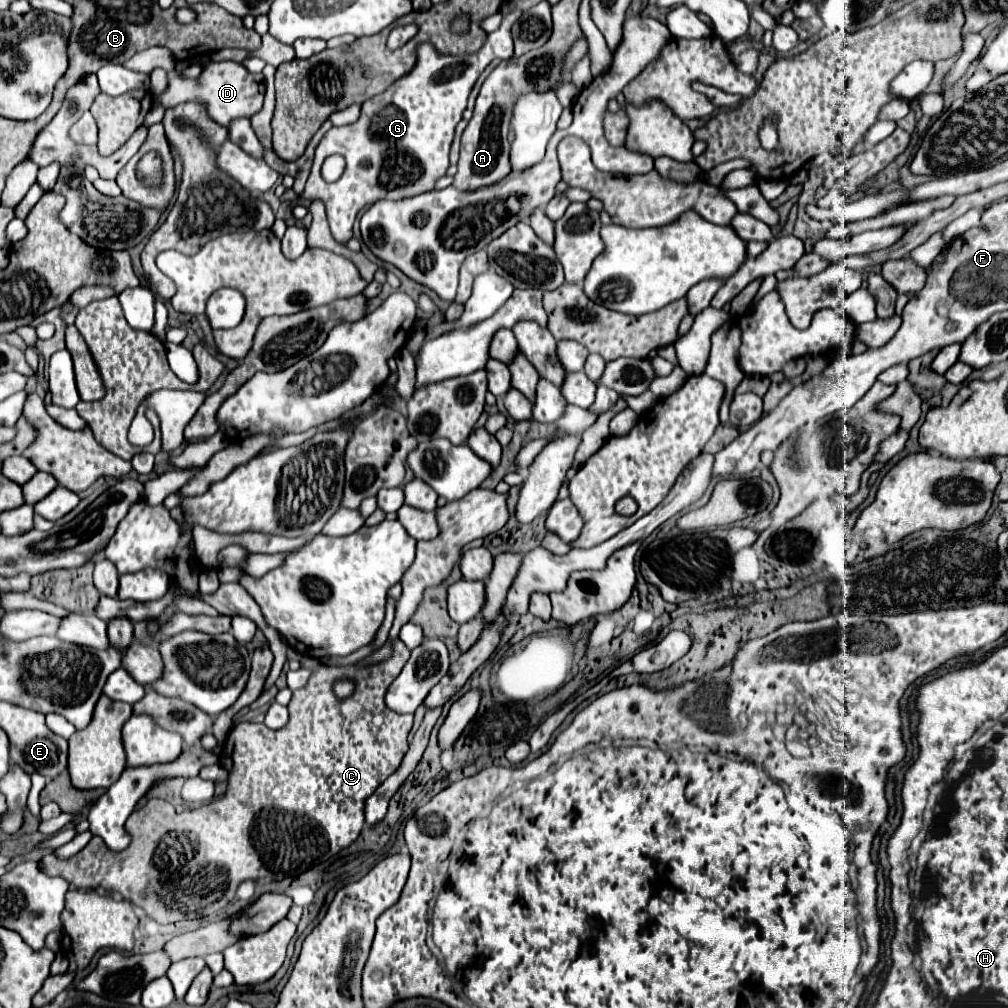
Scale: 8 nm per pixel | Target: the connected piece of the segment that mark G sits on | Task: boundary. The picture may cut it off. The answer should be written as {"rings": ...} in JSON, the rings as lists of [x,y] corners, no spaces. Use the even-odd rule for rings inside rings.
{"rings":[[[520,9],[504,13],[502,25],[486,37],[486,43],[476,53],[448,57],[448,55],[438,53],[430,43],[422,43],[418,47],[418,63],[408,75],[404,75],[400,81],[390,85],[382,95],[368,99],[362,105],[362,115],[356,123],[344,125],[344,127],[332,127],[324,135],[324,139],[320,141],[320,145],[316,149],[316,157],[314,157],[312,173],[306,181],[304,197],[306,199],[322,199],[326,203],[330,231],[332,231],[336,241],[346,243],[352,237],[354,219],[356,219],[358,211],[364,209],[366,205],[372,205],[374,201],[380,201],[380,199],[406,199],[406,197],[414,197],[414,195],[432,191],[436,181],[446,175],[446,171],[450,167],[448,153],[450,153],[450,145],[452,145],[452,139],[454,139],[454,129],[462,121],[462,113],[466,109],[468,95],[470,95],[476,79],[480,77],[480,73],[494,59],[510,59],[514,55],[510,29],[512,29],[512,23],[520,15],[522,15]],[[334,153],[338,153],[346,159],[346,169],[344,169],[344,173],[338,181],[326,183],[324,177],[320,175],[320,167],[322,167],[324,159],[328,155],[334,155]]]}

